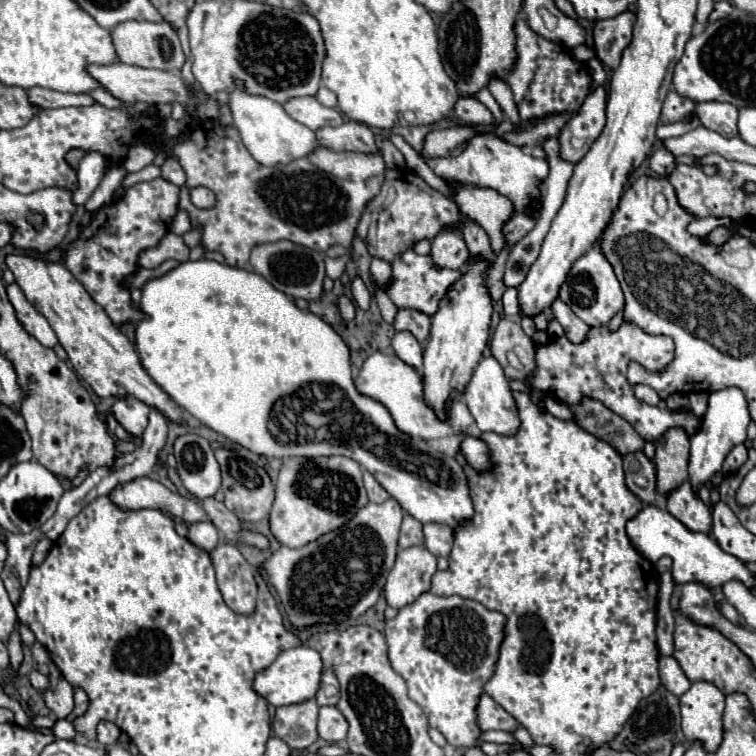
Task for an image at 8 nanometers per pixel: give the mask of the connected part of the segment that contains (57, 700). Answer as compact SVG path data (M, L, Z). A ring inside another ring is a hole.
M60 676L56 682L52 682L52 686L44 690L44 702L58 718L66 718L74 710L74 690Z

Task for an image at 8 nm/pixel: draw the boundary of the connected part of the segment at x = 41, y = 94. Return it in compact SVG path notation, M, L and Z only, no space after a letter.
M30 88L28 98L40 108L66 108L66 106L92 106L94 98L90 94L64 94L48 88Z

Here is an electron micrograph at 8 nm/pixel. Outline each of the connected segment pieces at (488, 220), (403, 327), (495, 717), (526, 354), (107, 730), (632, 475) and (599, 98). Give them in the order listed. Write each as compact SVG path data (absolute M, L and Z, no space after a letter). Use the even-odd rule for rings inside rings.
M462 186L454 190L456 190L458 208L486 230L494 252L500 254L500 250L504 248L502 226L510 220L514 212L512 202L506 196L498 194L496 190L488 190L488 188Z
M400 310L396 314L394 328L398 332L410 332L422 346L430 338L430 324L432 318L426 314L420 314L418 310Z
M482 694L478 706L478 722L482 730L504 730L514 732L518 728L518 720L510 716L500 704L496 704L488 694Z
M502 318L494 336L492 336L492 344L490 344L492 356L502 364L504 372L508 378L516 378L516 380L526 380L528 376L532 376L532 372L536 370L536 362L534 362L534 354L536 354L536 344L532 342L532 338L528 338L520 326L520 322L516 318ZM514 352L520 362L524 364L526 372L520 372L516 368L510 366L506 354Z
M106 720L98 724L98 742L102 746L112 746L118 742L118 738L120 738L120 728L116 724L106 722Z
M642 452L624 456L624 476L626 476L626 486L630 488L632 494L636 494L644 504L654 504L656 468Z
M598 86L578 110L576 118L562 128L558 142L560 142L560 158L576 164L584 158L596 138L602 134L606 124L606 92ZM572 140L572 142L570 142Z

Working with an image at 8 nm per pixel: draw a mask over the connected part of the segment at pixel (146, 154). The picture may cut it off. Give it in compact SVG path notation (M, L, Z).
M138 144L138 146L132 146L128 150L128 156L124 160L124 168L128 172L138 172L142 170L144 166L152 164L156 158L156 148L152 148L152 144Z

